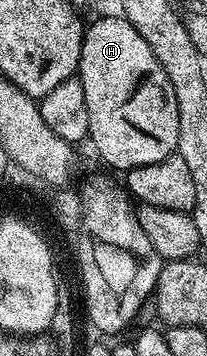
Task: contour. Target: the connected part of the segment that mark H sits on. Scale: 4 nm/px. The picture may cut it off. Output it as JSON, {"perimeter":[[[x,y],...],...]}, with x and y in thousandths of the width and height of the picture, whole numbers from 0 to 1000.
{"perimeter":[[[599,45],[560,48],[469,51],[406,76],[367,216],[391,222],[401,258],[420,258],[425,396],[469,419],[464,441],[618,483],[749,461],[850,424],[865,292],[807,202],[749,169],[749,146],[710,135],[710,112]]]}

